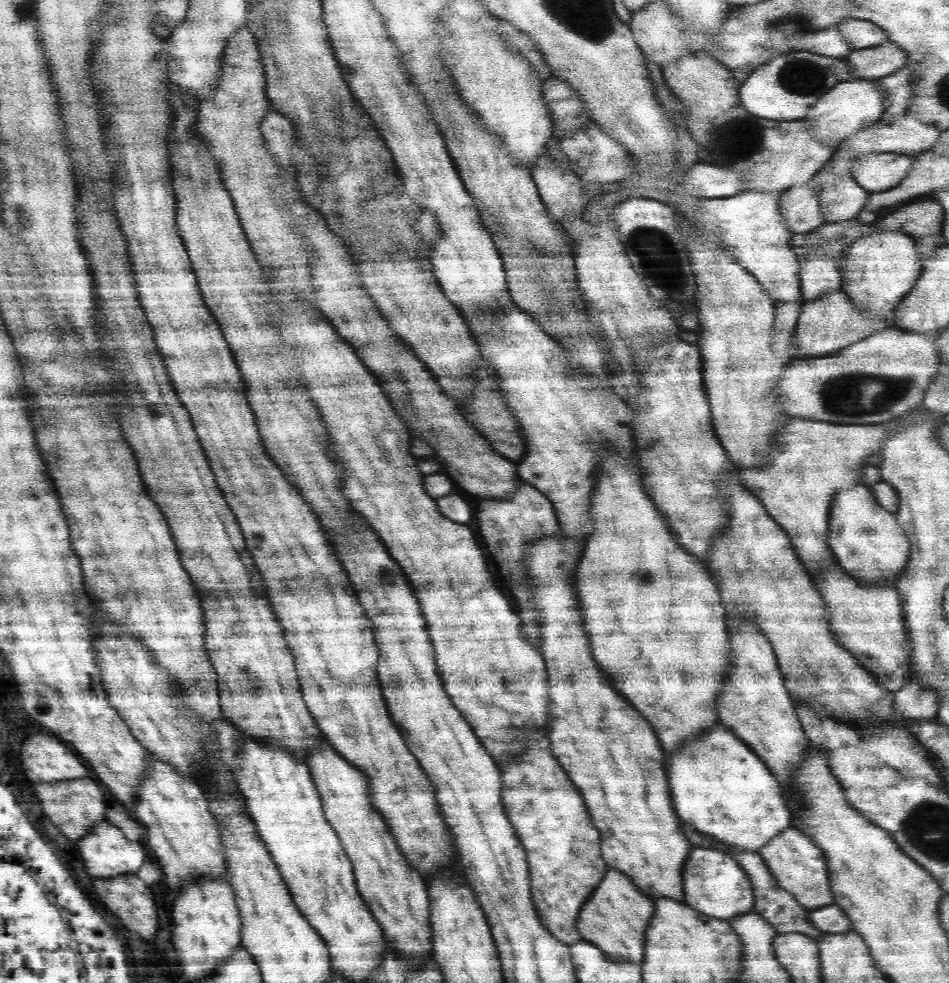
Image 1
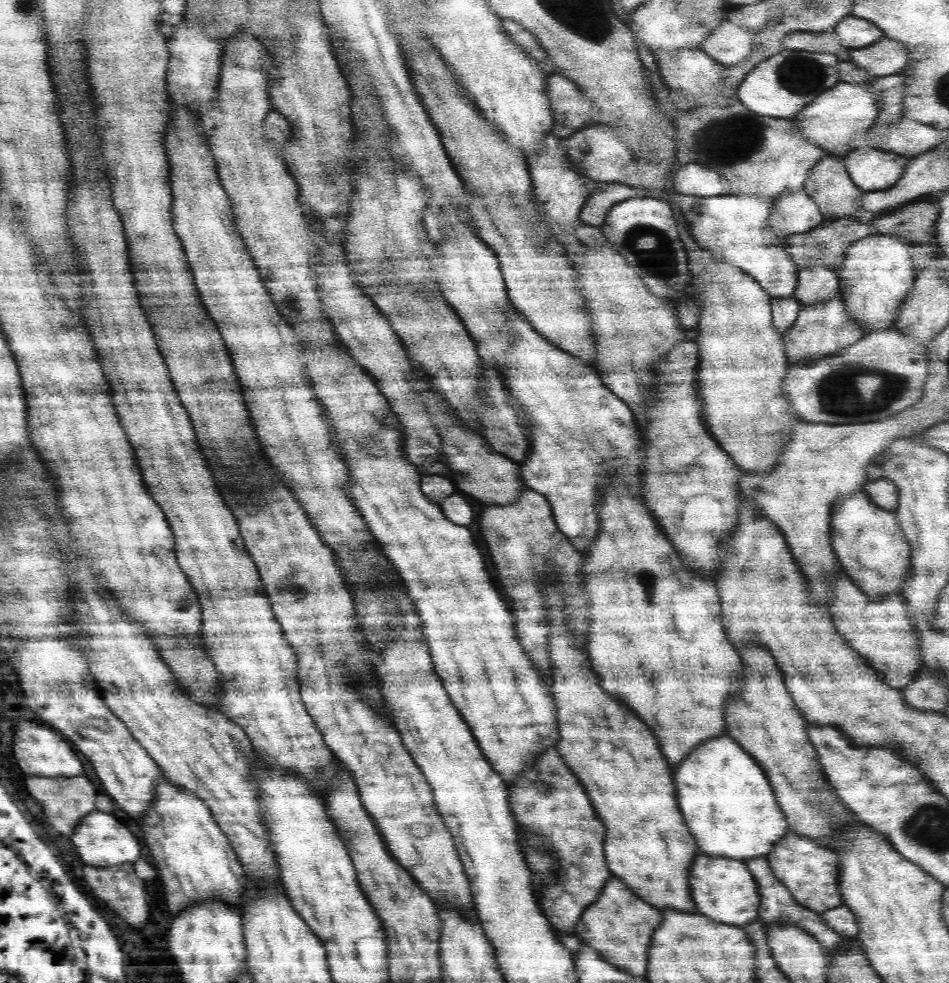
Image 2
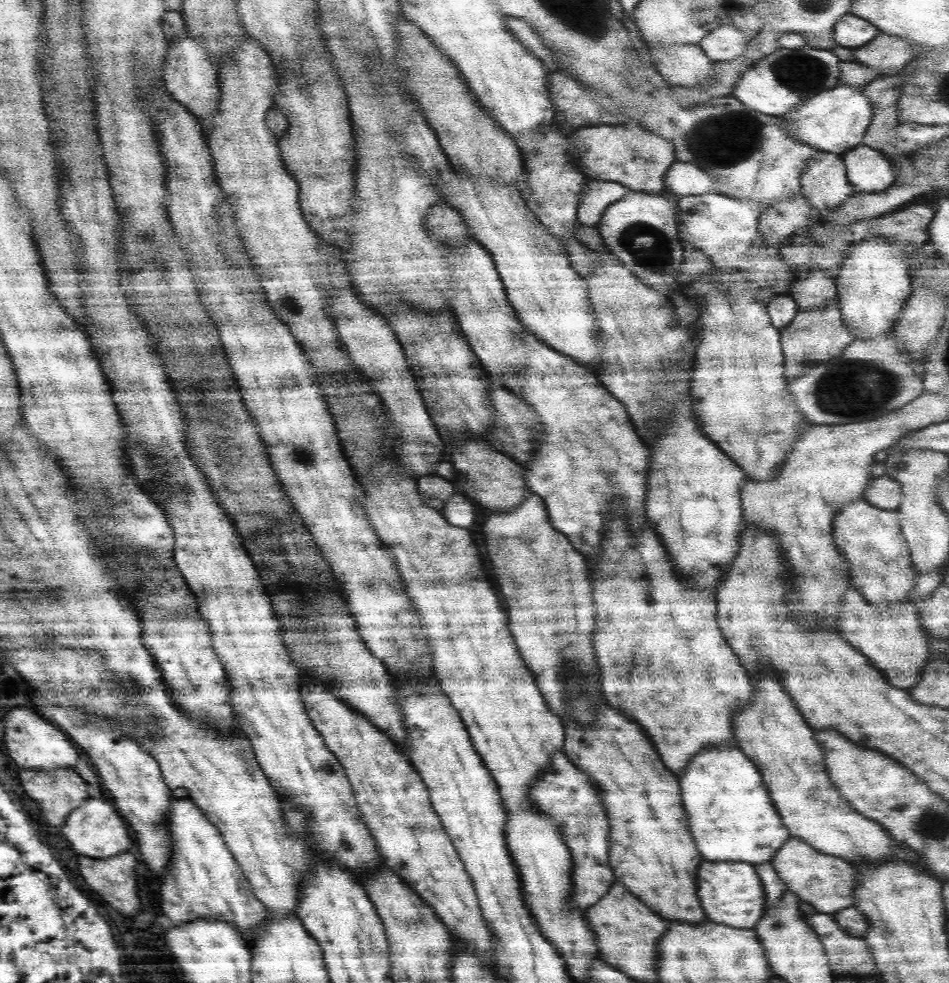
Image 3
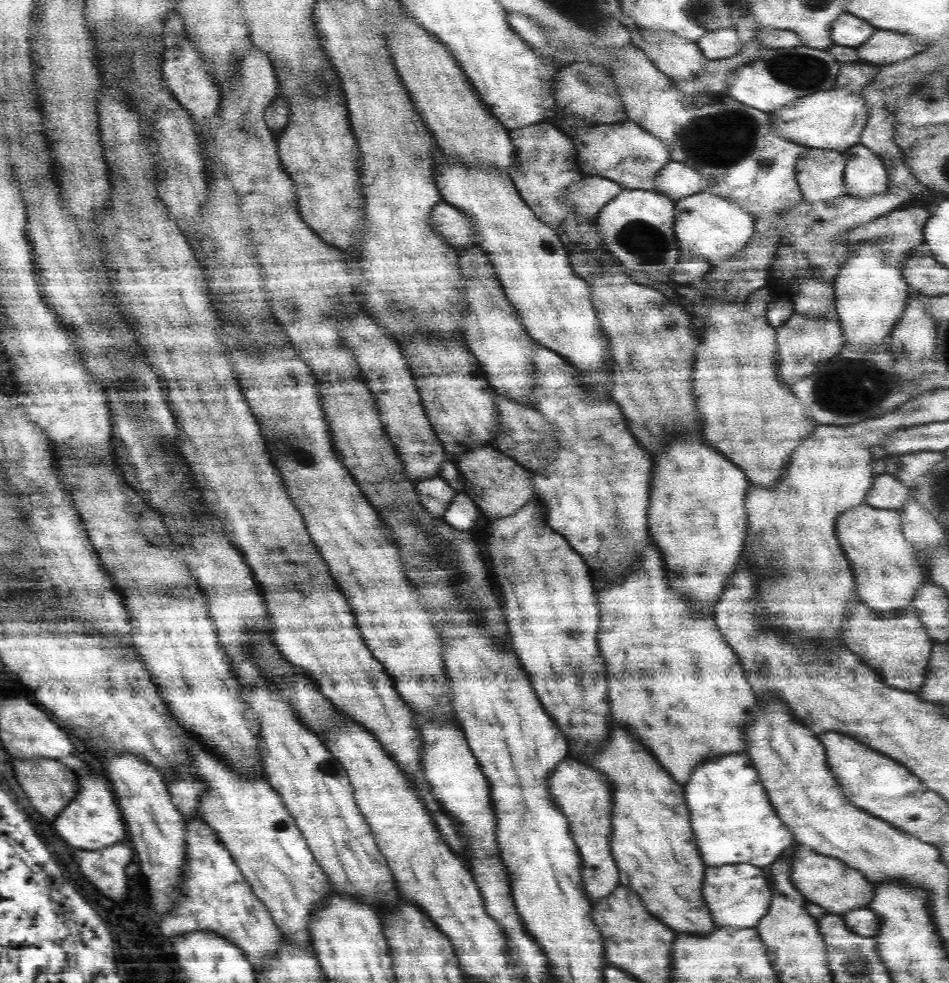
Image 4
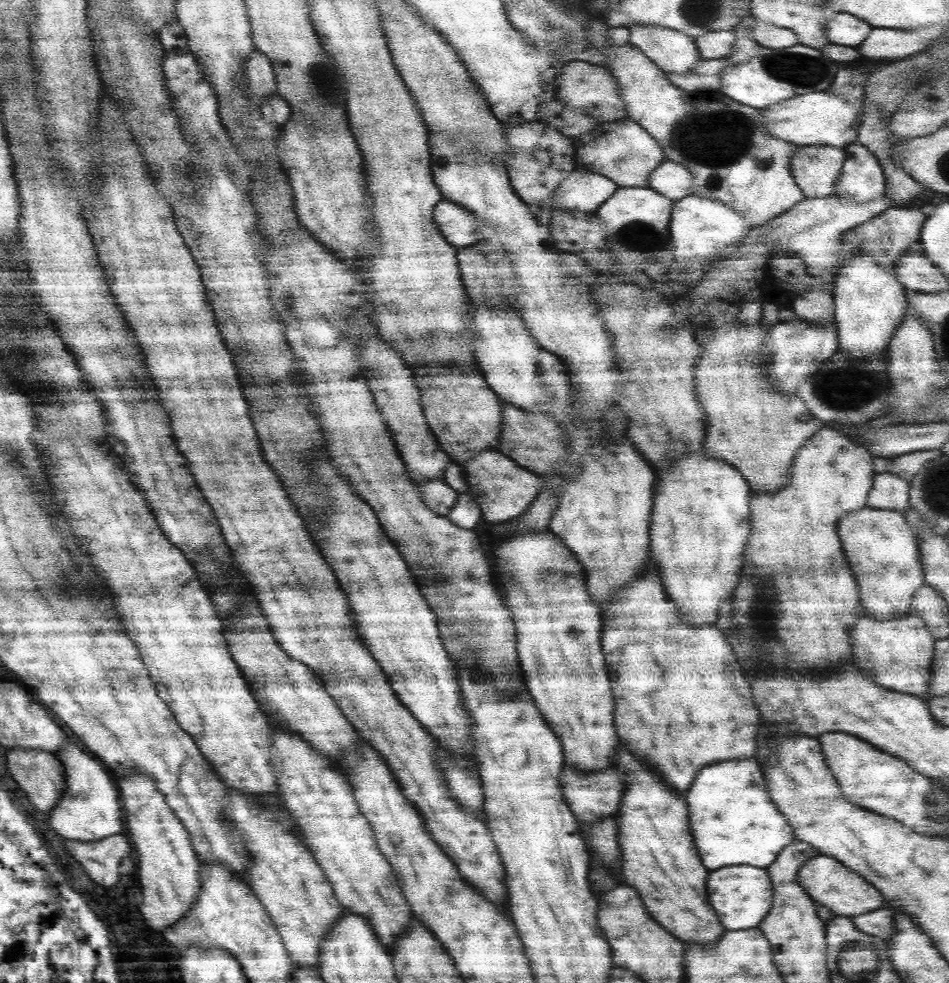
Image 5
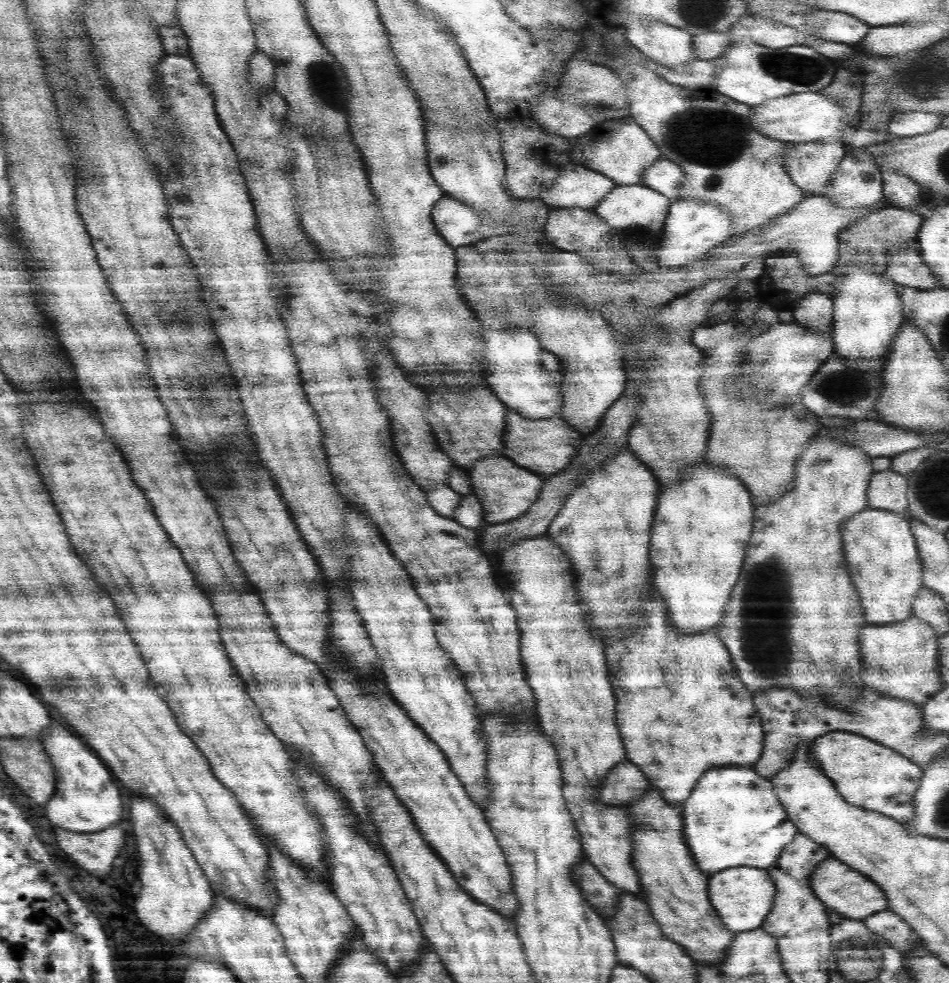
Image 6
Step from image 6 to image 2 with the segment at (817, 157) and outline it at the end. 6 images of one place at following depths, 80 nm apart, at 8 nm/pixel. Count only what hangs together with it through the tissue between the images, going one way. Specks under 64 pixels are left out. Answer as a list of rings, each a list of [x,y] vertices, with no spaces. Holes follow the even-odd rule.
[[[822,156],[810,170],[804,190],[827,218],[844,218],[852,212],[856,200],[865,192],[852,182],[842,158]]]

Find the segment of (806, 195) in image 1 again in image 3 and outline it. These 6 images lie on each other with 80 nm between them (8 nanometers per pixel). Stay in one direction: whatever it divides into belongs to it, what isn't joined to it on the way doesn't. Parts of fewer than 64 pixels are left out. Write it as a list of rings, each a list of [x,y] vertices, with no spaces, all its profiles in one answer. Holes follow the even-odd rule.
[[[800,196],[780,201],[776,208],[764,210],[758,220],[759,240],[768,248],[778,248],[786,236],[806,226],[806,220],[810,218],[812,209],[813,206],[806,198]]]

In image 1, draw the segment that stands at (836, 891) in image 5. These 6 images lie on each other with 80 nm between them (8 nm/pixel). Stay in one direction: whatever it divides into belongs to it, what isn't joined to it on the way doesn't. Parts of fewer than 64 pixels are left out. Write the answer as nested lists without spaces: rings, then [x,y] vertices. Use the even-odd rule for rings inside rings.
[[[792,826],[782,830],[757,854],[770,869],[777,885],[792,894],[804,908],[820,909],[836,903],[829,885],[829,860],[826,859],[826,852],[799,830]]]

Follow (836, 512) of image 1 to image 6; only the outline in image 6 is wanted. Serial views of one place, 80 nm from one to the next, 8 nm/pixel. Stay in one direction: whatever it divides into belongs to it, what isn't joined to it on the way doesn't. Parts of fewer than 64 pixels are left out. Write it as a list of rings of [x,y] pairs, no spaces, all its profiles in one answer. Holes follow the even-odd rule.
[[[866,508],[853,514],[842,529],[843,549],[851,582],[864,606],[866,620],[876,625],[905,621],[913,616],[913,600],[923,590],[922,563],[907,515]]]

